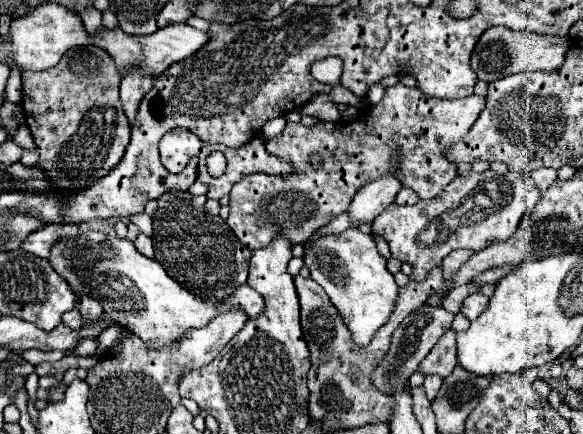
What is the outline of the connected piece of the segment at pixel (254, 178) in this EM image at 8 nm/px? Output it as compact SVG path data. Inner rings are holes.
M398 83L384 91L380 103L370 105L366 111L358 113L352 123L318 121L314 127L304 127L302 123L288 123L280 135L266 141L266 151L270 155L288 159L288 163L294 163L296 171L290 175L290 179L272 179L272 175L248 175L238 181L230 191L230 217L226 223L234 231L234 235L252 251L268 247L280 235L284 235L292 245L304 245L316 229L328 225L336 215L348 209L360 187L394 171L402 187L410 187L418 193L420 199L434 199L456 177L456 165L446 159L446 151L470 131L482 109L484 97L478 95L470 95L464 99L436 99L426 97L420 89L410 89ZM312 153L324 157L320 169L314 169L308 163ZM392 157L400 159L396 161L398 165L392 163Z

